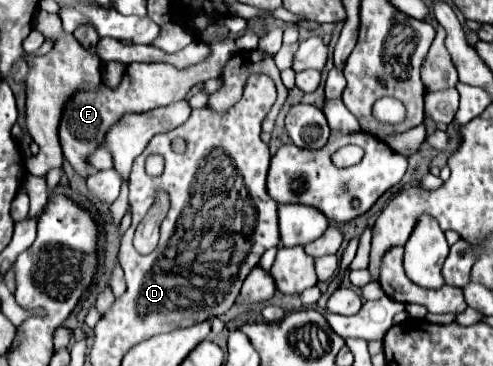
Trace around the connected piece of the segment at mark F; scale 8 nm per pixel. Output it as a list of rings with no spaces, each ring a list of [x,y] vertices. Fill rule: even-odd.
[[[233,40],[215,42],[211,44],[213,56],[187,70],[177,70],[169,64],[129,64],[117,88],[99,84],[97,90],[89,90],[89,92],[79,90],[75,96],[71,96],[65,102],[65,110],[61,114],[61,124],[59,124],[59,144],[63,148],[65,160],[75,168],[75,172],[87,178],[91,174],[87,166],[87,156],[101,146],[103,136],[111,124],[115,124],[127,112],[141,114],[183,100],[185,94],[191,90],[191,86],[195,86],[197,82],[219,78],[219,70],[223,68],[225,60],[229,60],[235,52],[237,48]]]

